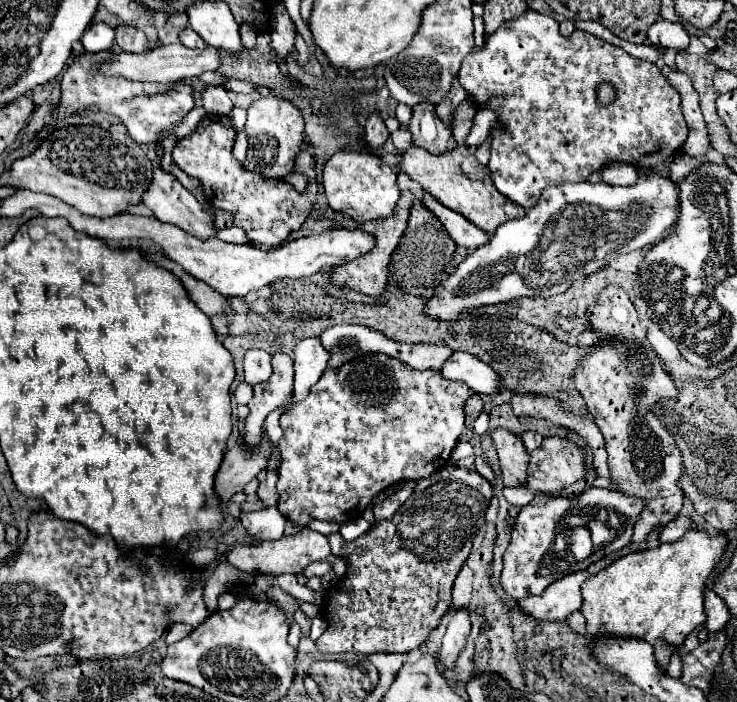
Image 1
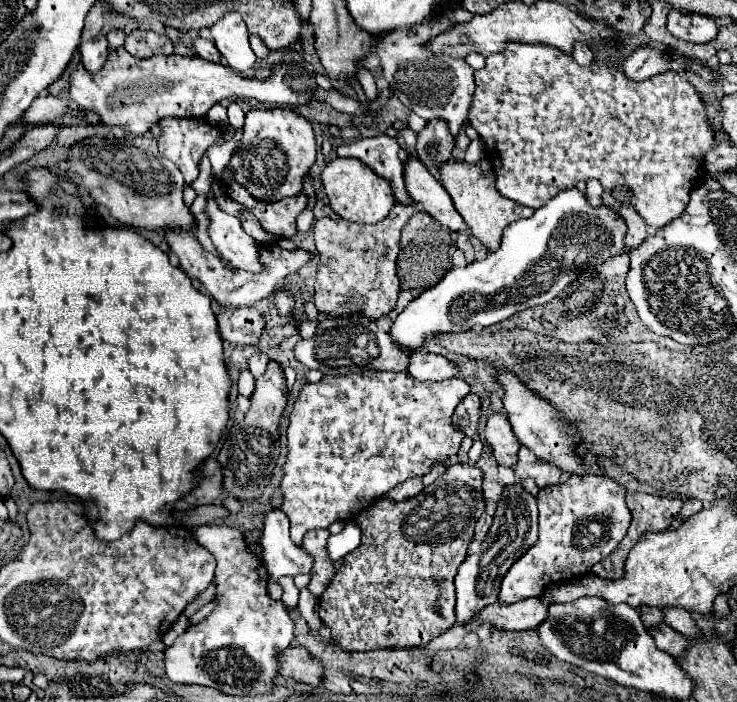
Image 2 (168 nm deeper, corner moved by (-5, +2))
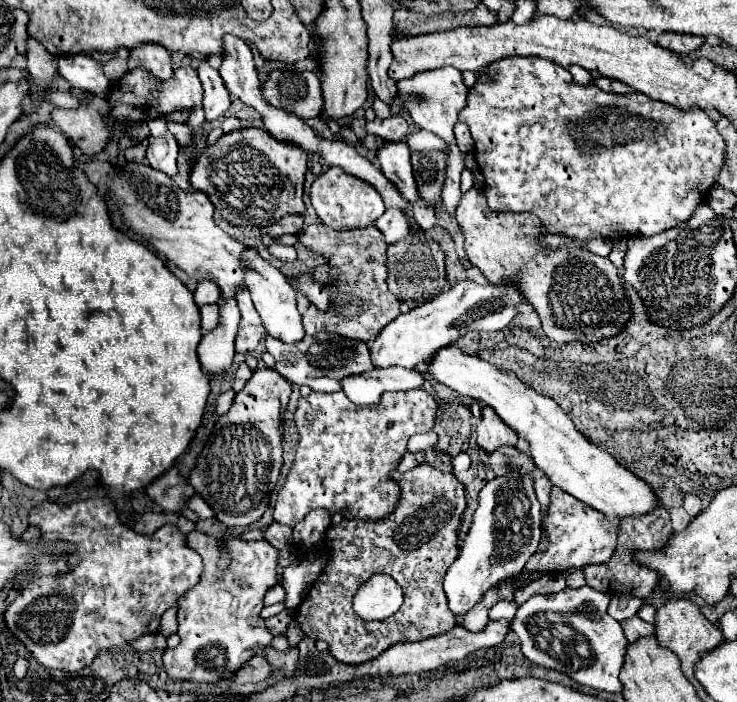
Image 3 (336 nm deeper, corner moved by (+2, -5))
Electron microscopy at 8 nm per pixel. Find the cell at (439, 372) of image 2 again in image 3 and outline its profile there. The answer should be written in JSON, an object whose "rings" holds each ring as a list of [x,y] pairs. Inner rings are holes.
{"rings":[[[387,367],[341,379],[341,391],[355,405],[375,405],[385,391],[409,391],[423,385],[423,375],[415,369]]]}

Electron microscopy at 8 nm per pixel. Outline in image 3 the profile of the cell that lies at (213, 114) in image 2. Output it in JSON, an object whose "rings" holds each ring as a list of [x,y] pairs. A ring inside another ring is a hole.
{"rings":[[[203,61],[199,65],[197,73],[199,73],[199,79],[205,89],[205,97],[203,97],[205,117],[207,117],[207,121],[215,121],[231,107],[231,95],[223,83],[219,71],[213,69],[207,61]]]}

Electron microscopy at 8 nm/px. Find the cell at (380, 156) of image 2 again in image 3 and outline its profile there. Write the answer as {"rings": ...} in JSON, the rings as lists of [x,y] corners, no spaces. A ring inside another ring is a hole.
{"rings":[[[387,209],[373,225],[383,233],[387,245],[397,243],[409,235],[409,223],[405,223],[405,215],[401,215],[401,211]]]}

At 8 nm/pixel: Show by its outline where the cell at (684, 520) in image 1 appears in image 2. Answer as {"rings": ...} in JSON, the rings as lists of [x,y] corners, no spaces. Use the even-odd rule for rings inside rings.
{"rings":[[[686,500],[684,506],[682,506],[682,512],[680,512],[680,518],[682,520],[688,520],[690,516],[694,516],[696,512],[700,512],[704,508],[704,504],[700,500]]]}

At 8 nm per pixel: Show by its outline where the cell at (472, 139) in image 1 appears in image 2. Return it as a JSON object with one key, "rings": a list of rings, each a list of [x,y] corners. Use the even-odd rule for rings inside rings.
{"rings":[[[474,138],[474,140],[470,142],[470,146],[468,146],[468,150],[466,150],[464,160],[470,162],[470,164],[476,164],[476,162],[480,162],[482,158],[484,158],[484,142],[482,142],[480,138]]]}

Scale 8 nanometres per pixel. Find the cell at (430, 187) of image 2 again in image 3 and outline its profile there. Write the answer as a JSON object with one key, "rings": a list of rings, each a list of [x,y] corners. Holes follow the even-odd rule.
{"rings":[[[385,141],[379,149],[377,149],[377,161],[381,171],[385,171],[385,175],[389,175],[389,179],[393,179],[393,185],[401,191],[401,195],[405,195],[405,199],[409,199],[409,203],[417,203],[417,205],[425,205],[421,203],[421,199],[417,199],[417,185],[413,183],[413,173],[411,173],[411,163],[409,163],[409,149],[405,143],[401,141]]]}

